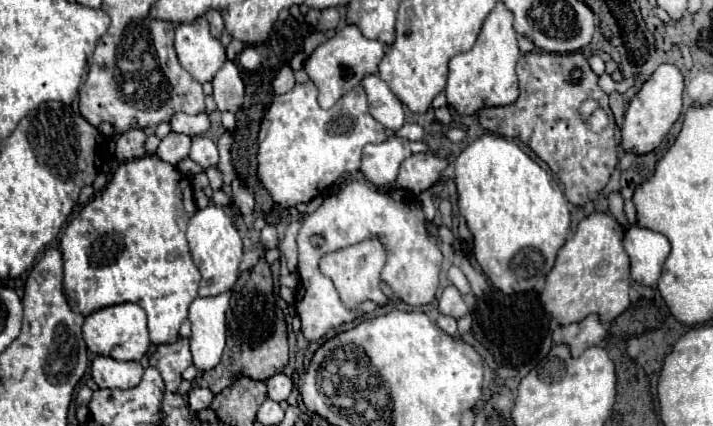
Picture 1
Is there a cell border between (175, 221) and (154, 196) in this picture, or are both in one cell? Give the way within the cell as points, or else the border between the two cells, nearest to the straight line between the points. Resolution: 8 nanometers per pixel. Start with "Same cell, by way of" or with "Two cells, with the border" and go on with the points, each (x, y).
Same cell, by way of (153, 217)

